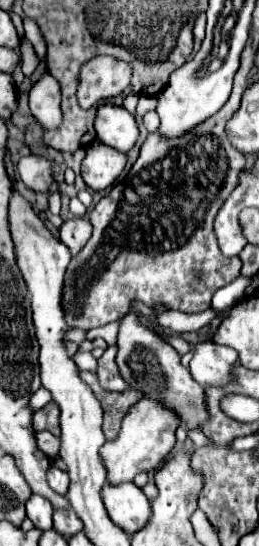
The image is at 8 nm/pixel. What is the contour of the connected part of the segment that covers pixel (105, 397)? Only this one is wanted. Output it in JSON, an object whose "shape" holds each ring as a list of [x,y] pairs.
{"shape":[[[83,371],[83,381],[93,387],[93,393],[97,395],[97,399],[101,401],[103,405],[103,411],[105,411],[105,417],[103,417],[103,433],[107,439],[115,439],[117,437],[117,431],[121,429],[121,419],[125,417],[125,411],[137,403],[143,395],[139,391],[133,391],[133,389],[125,389],[121,393],[111,393],[111,391],[105,391],[101,389],[95,373],[91,371]]]}

